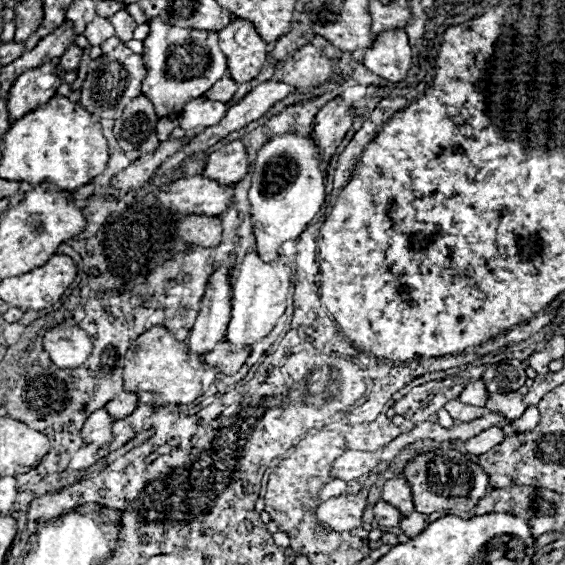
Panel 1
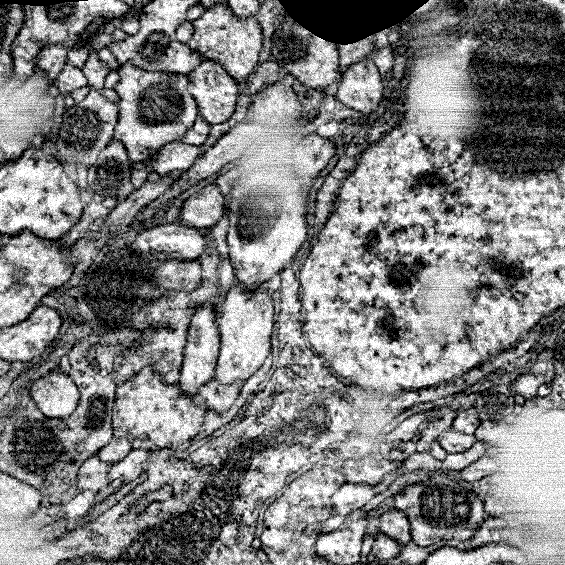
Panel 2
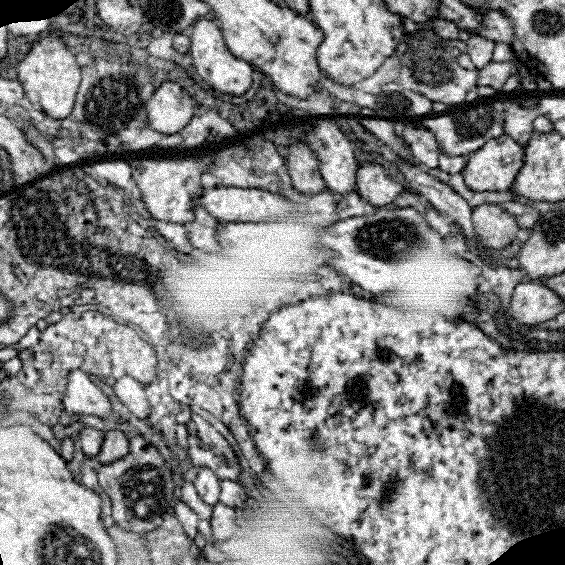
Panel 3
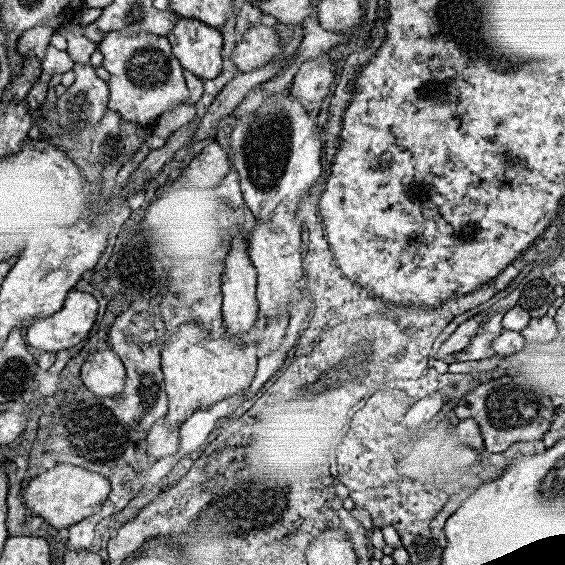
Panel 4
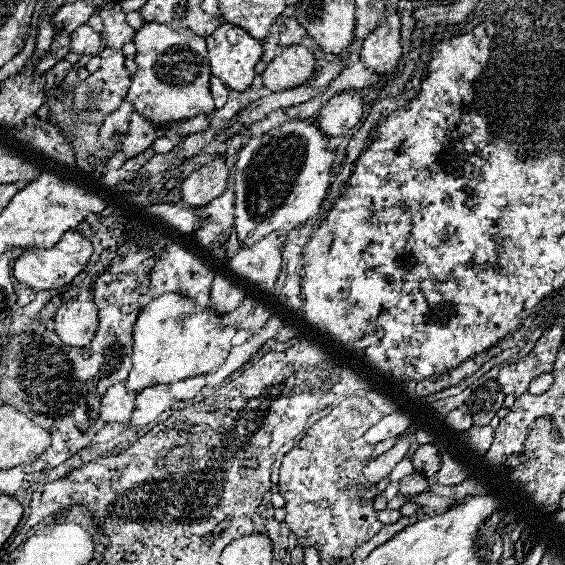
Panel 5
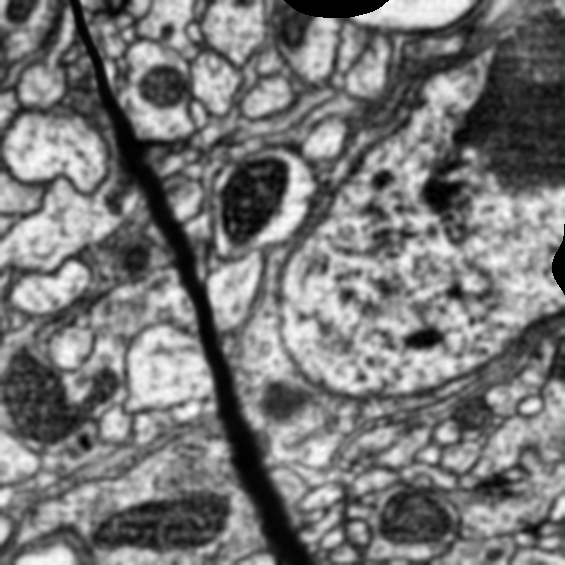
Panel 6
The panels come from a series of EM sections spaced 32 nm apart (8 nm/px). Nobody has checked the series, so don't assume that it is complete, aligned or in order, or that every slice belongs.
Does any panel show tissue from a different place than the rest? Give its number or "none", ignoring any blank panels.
none

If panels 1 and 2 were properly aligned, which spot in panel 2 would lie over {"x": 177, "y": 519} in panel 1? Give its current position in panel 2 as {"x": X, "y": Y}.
{"x": 174, "y": 564}

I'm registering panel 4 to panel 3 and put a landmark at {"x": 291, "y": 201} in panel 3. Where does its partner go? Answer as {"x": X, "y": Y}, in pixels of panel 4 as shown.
{"x": 230, "y": 251}

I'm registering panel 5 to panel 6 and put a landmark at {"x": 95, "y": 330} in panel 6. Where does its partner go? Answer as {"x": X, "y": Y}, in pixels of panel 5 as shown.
{"x": 101, "y": 302}

